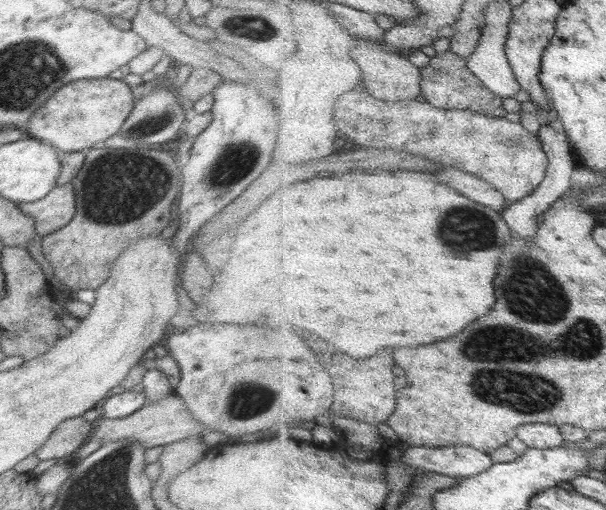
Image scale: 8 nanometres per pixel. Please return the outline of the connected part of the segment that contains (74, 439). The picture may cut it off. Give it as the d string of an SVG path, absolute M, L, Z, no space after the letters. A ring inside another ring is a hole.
M83 416L62 421L35 455L41 461L71 455L90 439L93 427L94 423L85 421Z

